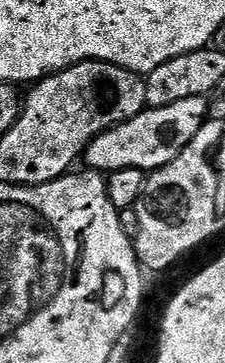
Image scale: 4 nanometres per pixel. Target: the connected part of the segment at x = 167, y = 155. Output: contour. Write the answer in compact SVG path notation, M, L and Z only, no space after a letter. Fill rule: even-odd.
M207 97L180 99L177 103L169 103L169 107L145 108L133 119L115 125L101 135L94 137L87 145L85 161L92 170L104 175L113 171L121 171L125 167L133 167L144 171L154 171L165 167L189 143L193 143L193 135L201 131L201 127L209 120L207 113Z

